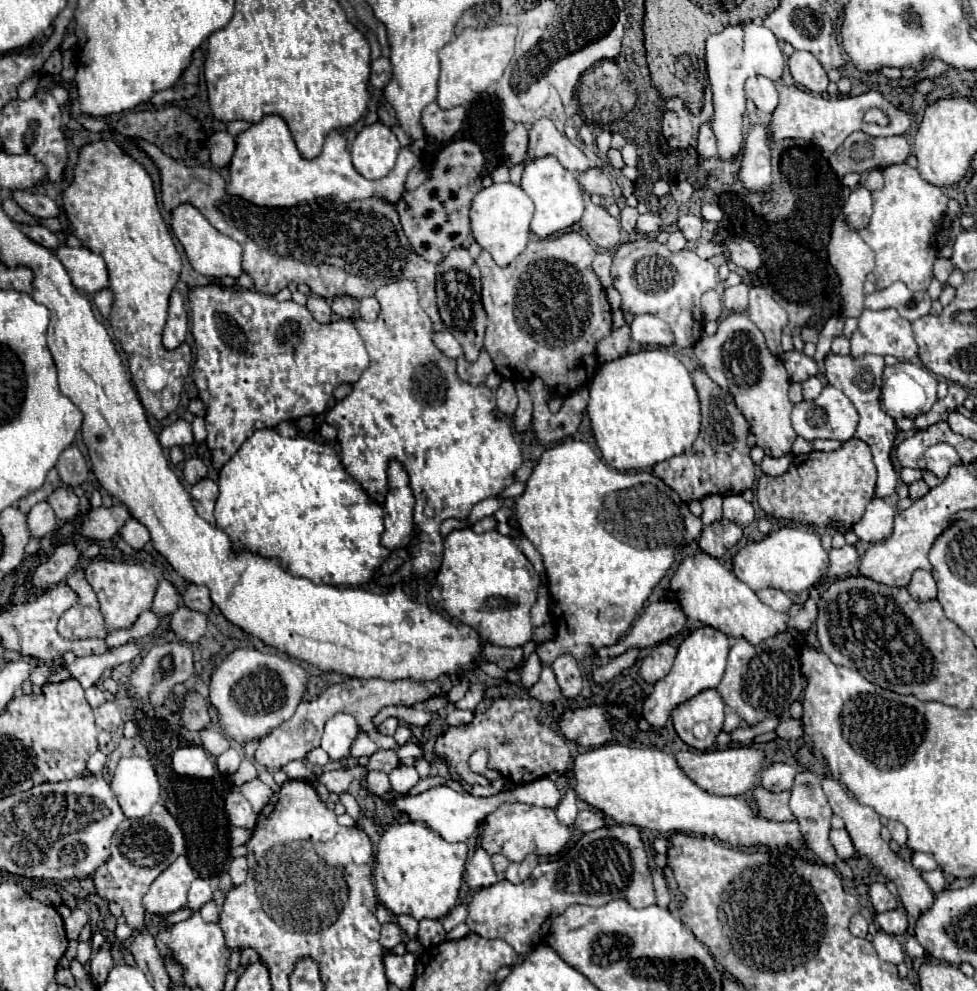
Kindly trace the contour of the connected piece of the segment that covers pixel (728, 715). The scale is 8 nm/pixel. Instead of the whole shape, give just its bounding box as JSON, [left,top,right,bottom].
[723,706,741,732]

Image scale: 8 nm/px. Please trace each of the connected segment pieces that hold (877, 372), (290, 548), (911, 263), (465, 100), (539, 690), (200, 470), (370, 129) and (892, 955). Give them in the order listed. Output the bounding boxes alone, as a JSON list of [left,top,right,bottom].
[[825,354,897,498],[215,428,391,586],[859,164,947,290],[439,26,515,108],[527,666,561,704],[183,458,207,486],[351,122,399,180],[873,930,903,964]]

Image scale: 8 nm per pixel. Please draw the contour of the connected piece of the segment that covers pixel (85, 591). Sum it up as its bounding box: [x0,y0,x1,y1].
[57,570,107,640]

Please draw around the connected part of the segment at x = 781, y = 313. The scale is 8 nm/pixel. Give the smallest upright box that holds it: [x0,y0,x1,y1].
[749,288,787,356]

